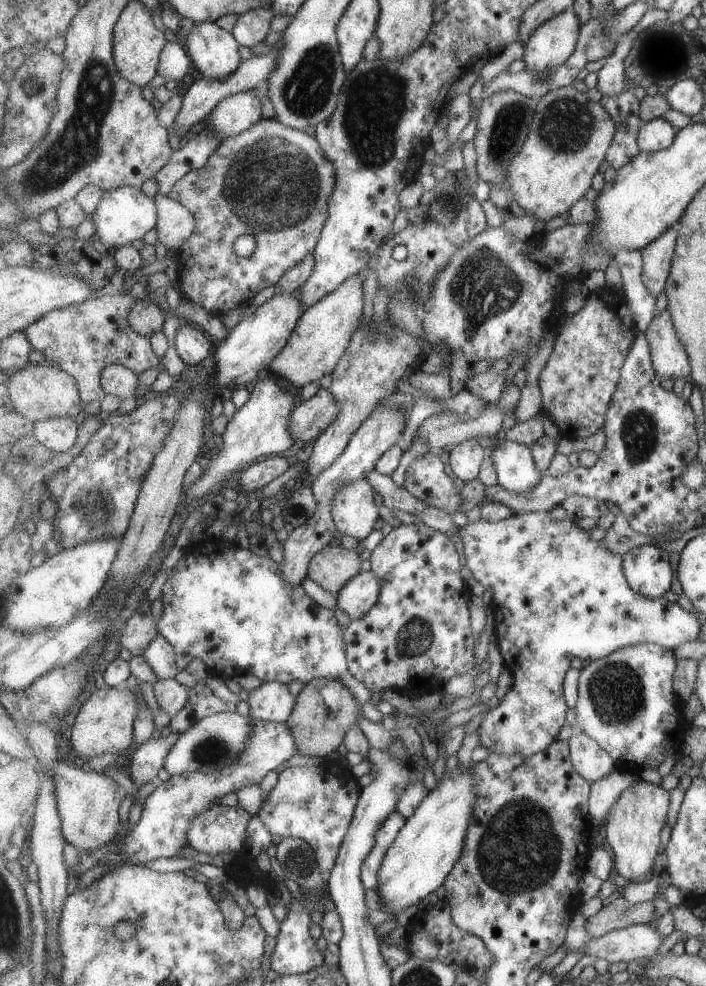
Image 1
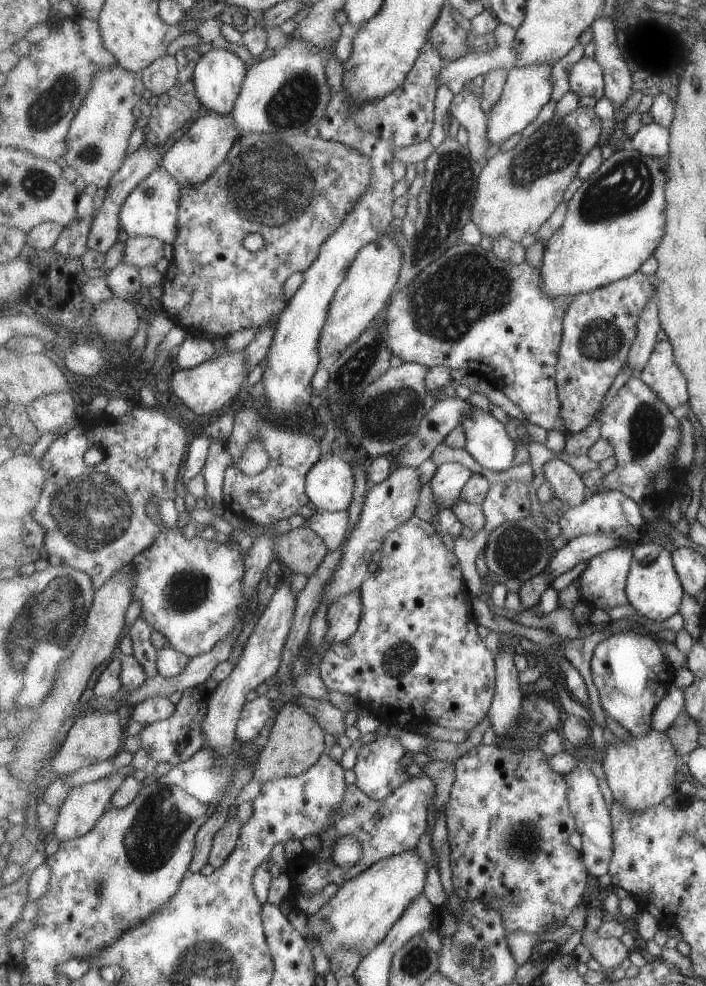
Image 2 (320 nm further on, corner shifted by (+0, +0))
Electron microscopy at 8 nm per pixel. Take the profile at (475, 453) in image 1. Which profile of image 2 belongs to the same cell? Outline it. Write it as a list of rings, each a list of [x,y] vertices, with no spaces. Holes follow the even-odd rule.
[[[445,463],[440,466],[431,479],[430,485],[435,493],[436,502],[445,509],[453,510],[463,489],[474,472],[459,463]]]

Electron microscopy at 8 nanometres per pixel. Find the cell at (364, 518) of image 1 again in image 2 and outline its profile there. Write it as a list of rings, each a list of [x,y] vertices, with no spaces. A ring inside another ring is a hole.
[[[331,450],[310,470],[306,491],[317,511],[336,513],[349,510],[354,499],[354,466],[345,456]]]

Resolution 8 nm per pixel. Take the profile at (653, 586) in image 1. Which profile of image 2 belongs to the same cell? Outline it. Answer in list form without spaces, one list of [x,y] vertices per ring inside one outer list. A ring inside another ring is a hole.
[[[639,543],[634,549],[626,593],[634,610],[647,618],[661,621],[679,613],[686,592],[675,568],[672,552],[659,543]]]

